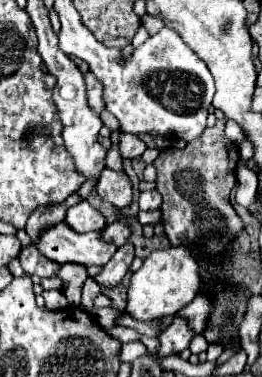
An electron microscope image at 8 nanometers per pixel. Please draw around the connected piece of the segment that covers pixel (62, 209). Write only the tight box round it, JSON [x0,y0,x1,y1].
[26,192,82,242]

